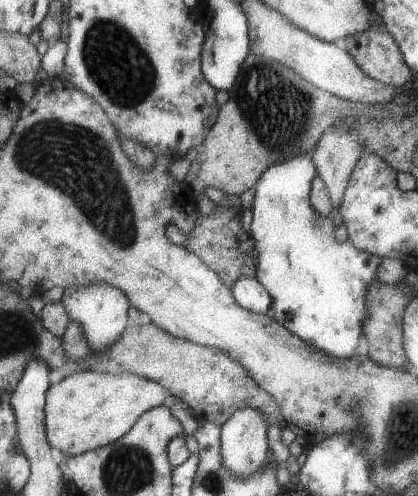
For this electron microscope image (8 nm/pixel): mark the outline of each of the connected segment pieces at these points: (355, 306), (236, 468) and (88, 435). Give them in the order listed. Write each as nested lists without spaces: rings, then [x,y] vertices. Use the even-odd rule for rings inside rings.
[[[307,152],[276,162],[255,181],[249,230],[259,260],[254,276],[270,296],[270,305],[265,312],[267,316],[317,350],[347,361],[355,352],[361,334],[361,320],[369,314],[365,304],[366,290],[371,281],[377,280],[377,268],[382,259],[355,248],[349,240],[340,243],[334,238],[331,216],[324,217],[315,212],[310,203],[310,184],[314,176],[314,162]]]
[[[252,408],[237,409],[220,426],[220,461],[223,467],[240,479],[246,479],[263,467],[269,456],[267,450],[267,422],[262,412]]]
[[[85,370],[53,383],[46,402],[46,431],[58,455],[80,455],[119,440],[146,410],[175,402],[159,383],[131,374]]]

